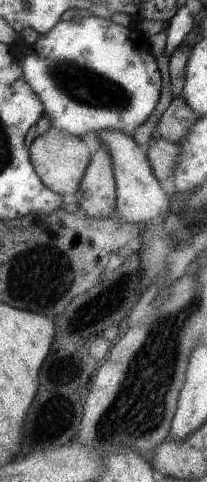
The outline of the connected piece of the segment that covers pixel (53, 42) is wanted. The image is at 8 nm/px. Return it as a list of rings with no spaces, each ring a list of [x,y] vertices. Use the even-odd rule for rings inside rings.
[[[86,18],[81,21],[59,21],[54,27],[51,27],[45,34],[39,34],[39,37],[32,47],[26,47],[26,53],[19,60],[22,77],[24,81],[32,88],[32,91],[37,95],[44,108],[44,116],[48,116],[51,121],[50,127],[59,130],[67,131],[79,138],[84,136],[88,131],[99,132],[100,130],[116,130],[122,133],[132,135],[132,131],[136,127],[140,127],[156,107],[158,103],[158,95],[160,93],[160,73],[156,66],[156,57],[149,50],[146,37],[137,29],[119,26],[106,18]]]

